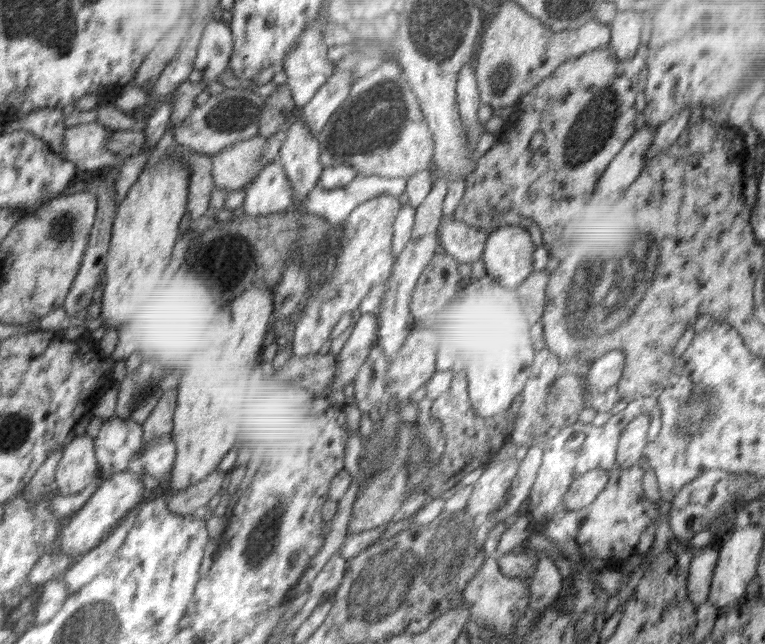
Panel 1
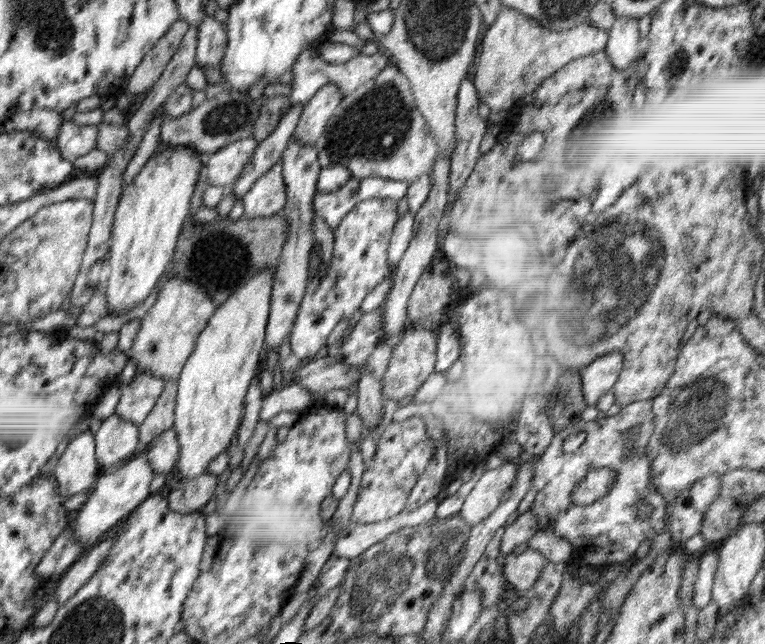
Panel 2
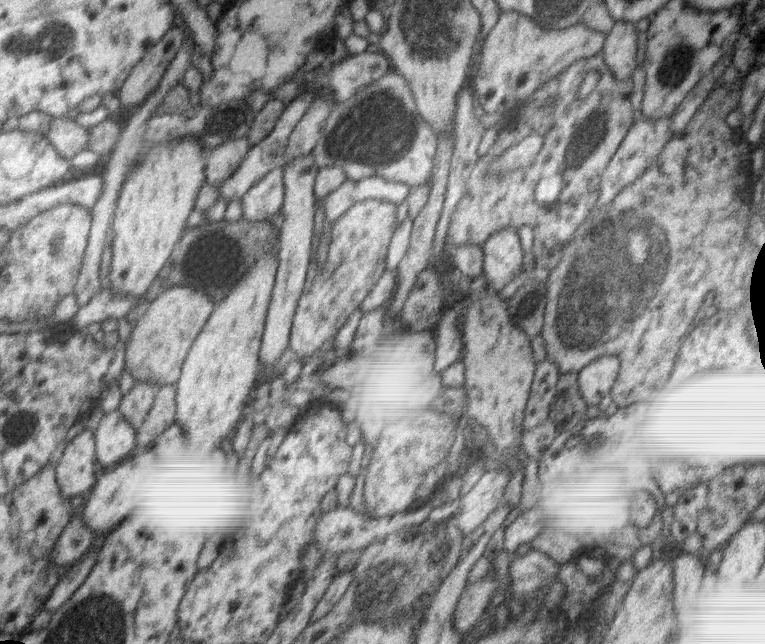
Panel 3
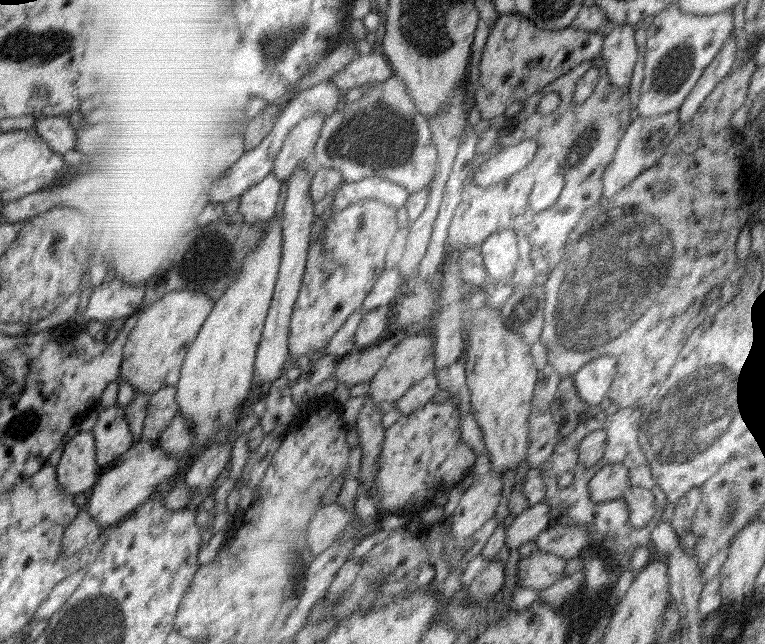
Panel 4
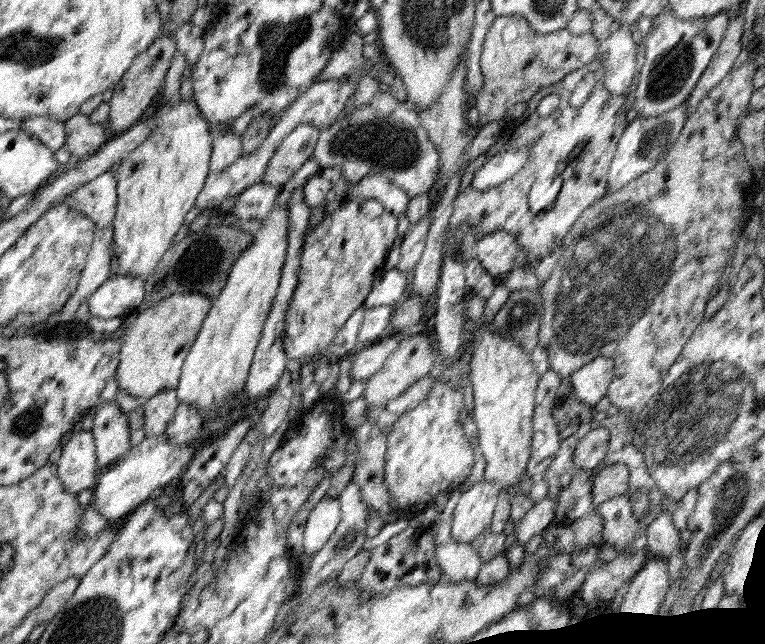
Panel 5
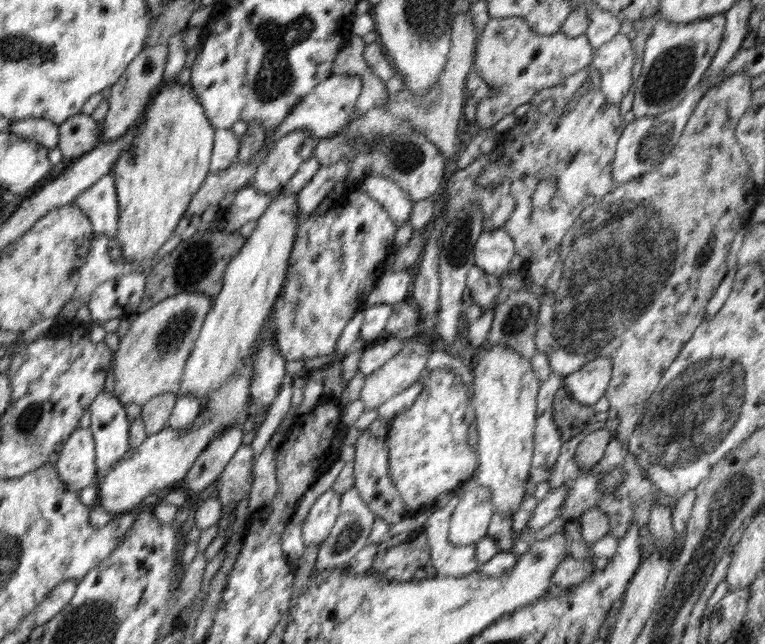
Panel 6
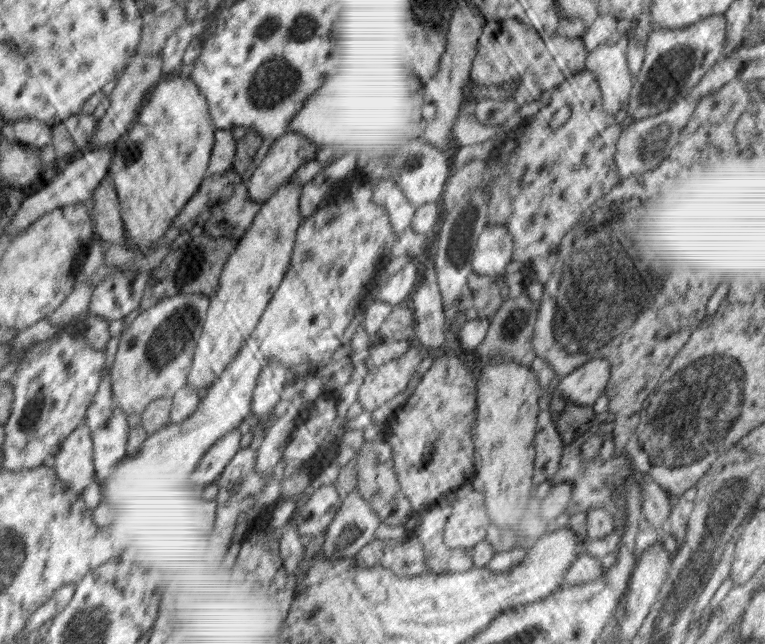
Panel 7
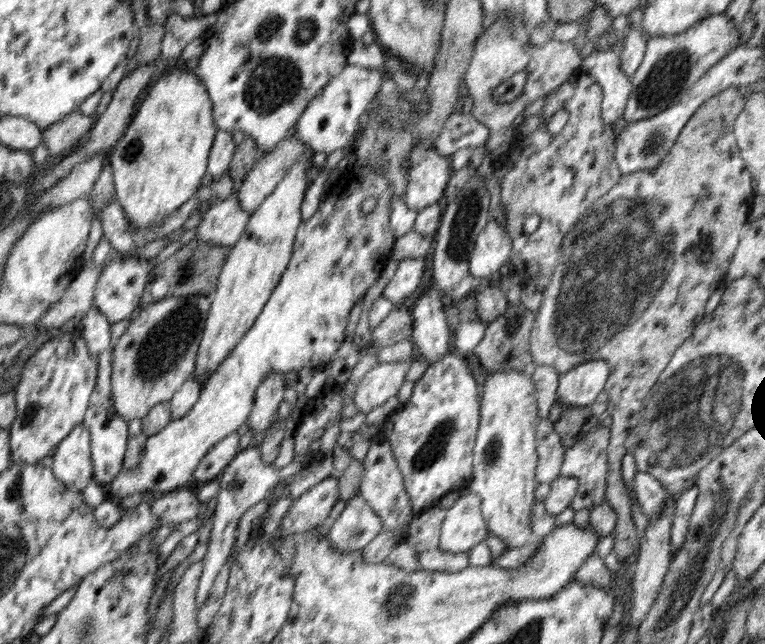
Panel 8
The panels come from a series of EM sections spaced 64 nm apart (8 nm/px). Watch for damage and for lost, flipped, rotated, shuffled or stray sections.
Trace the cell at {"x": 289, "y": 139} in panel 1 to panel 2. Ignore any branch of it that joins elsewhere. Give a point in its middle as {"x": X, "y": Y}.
{"x": 301, "y": 168}

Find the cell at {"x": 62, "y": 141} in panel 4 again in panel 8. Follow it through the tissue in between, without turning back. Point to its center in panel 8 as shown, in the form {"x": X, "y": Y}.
{"x": 22, "y": 134}

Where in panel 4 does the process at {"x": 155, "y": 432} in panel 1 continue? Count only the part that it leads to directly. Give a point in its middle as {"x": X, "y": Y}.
{"x": 162, "y": 407}

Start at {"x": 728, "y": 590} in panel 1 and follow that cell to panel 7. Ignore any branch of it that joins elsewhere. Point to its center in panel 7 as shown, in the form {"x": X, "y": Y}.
{"x": 759, "y": 538}

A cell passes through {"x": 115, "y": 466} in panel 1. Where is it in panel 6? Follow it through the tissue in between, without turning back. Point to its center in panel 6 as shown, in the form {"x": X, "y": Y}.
{"x": 109, "y": 424}

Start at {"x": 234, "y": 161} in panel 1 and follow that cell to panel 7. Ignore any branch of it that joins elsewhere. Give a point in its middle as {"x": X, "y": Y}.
{"x": 225, "y": 147}

